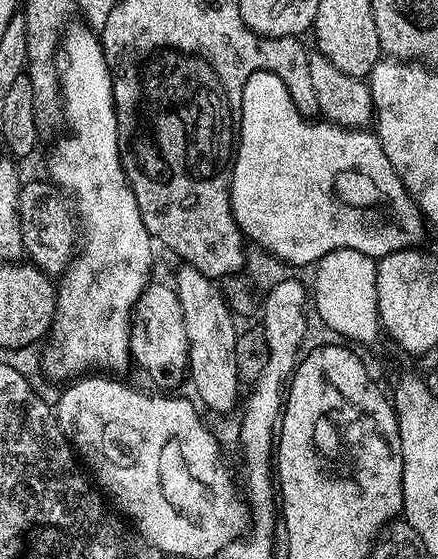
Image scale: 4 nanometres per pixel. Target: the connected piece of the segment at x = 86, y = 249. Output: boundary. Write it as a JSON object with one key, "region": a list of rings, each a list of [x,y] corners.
{"region":[[[72,22],[62,34],[59,50],[55,56],[63,119],[67,122],[67,131],[71,135],[56,141],[55,148],[47,159],[46,175],[64,196],[73,200],[73,211],[77,216],[78,230],[81,232],[77,254],[57,283],[55,316],[49,332],[51,348],[43,359],[48,373],[53,378],[68,378],[67,380],[95,372],[119,373],[115,371],[125,370],[127,363],[129,367],[132,362],[131,313],[135,309],[135,302],[153,279],[151,275],[153,240],[145,229],[145,223],[141,221],[141,211],[137,209],[137,201],[133,197],[133,191],[121,165],[113,83],[103,56],[103,45],[100,36],[94,30],[82,22],[75,22]]]}

